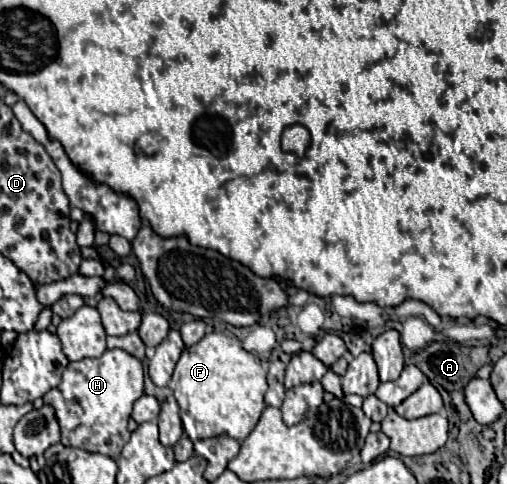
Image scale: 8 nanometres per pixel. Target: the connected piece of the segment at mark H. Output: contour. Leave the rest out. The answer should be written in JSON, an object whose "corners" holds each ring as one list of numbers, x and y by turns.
{"corners":[[105,350,95,360,69,362,63,372,61,386,43,396,43,402,55,408,61,428,61,442,65,446,85,448,117,458,129,440,127,420,133,402,143,396,143,366,137,358,123,350]]}

